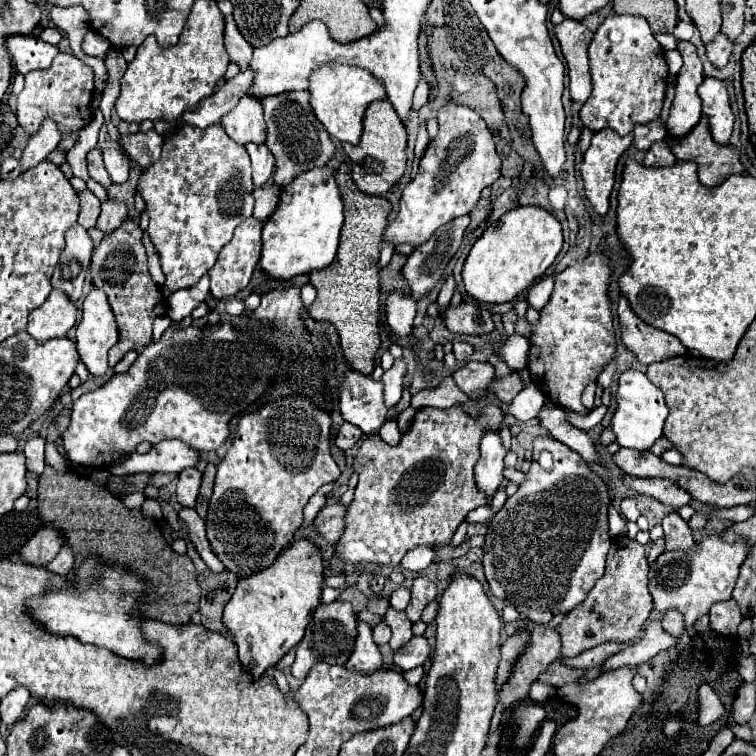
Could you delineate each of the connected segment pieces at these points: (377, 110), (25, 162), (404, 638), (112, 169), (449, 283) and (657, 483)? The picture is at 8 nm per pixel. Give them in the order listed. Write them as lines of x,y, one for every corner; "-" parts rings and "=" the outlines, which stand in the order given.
387,99
369,105
369,109
365,111
361,141
357,145
343,145
345,153
351,159
351,175
355,185
367,195
385,195
405,171
405,147
407,131
393,105
=
45,119
41,123
41,129
33,133
33,137
29,137
29,143
21,157
23,169
31,169
37,163
41,163
57,147
59,141
61,141
61,129
57,129
57,123
=
389,607
387,613
385,613
385,623
387,623
387,625
391,627
391,631
393,631
393,637
391,637
391,641
389,641
389,645
391,645
393,651
401,649
401,647
413,637
413,633
411,633
411,625
413,625
413,623
407,619
405,611
395,611
393,607
=
105,149
103,151
105,169
111,175
113,183
125,183
129,177
129,157
121,149
=
449,275
449,277
445,279
445,283
443,283
443,289
441,289
439,297
437,297
437,303
439,303
441,309
445,309
445,307
449,305
449,301
451,301
451,297
453,297
453,291
455,291
455,279
453,279
453,275
=
625,477
623,481
635,493
651,495
657,501
671,505
675,509
679,509
681,505
687,505
691,499
691,495
685,489
681,489
673,479
667,479
667,477

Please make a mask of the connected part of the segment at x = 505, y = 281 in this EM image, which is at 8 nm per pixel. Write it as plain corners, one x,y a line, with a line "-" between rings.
527,205
507,211
475,241
463,267
465,291
483,303
505,303
525,293
555,261
563,245
561,223
543,207

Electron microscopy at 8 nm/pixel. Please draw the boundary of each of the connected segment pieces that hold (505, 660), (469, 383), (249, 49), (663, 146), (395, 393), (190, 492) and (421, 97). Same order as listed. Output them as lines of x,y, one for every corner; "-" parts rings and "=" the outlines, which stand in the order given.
521,631
521,633
509,637
509,639
503,643
503,647
501,647
501,661
499,661
499,675
497,675
497,683
499,683
499,685
501,685
501,683
505,681
505,677
509,675
513,663
515,663
517,657
521,655
521,651
523,651
523,647
527,645
529,637
531,637
529,631
=
465,361
459,365
453,373
455,383
459,389
463,389
469,395
475,395
475,403
479,405
483,399
483,393
487,385
493,381
495,369
491,363
477,363
477,361
=
225,15
225,47
231,61
237,61
241,71
248,69
254,48
243,39
231,15
=
665,141
653,143
651,149
647,151
645,159
643,159
643,165
647,165
647,167
669,167
673,163
677,163
677,159
=
395,359
393,367
389,371
385,371
383,375
383,385
385,385
385,405
391,407
401,399
401,391
403,391
403,379
407,373
407,361
=
187,467
177,477
177,501
183,507
195,507
199,485
201,485
201,471
195,467
=
421,77
419,85
417,85
417,89
415,89
415,97
413,97
413,111
419,111
419,109
427,103
427,99
429,99
429,85
427,85
427,81

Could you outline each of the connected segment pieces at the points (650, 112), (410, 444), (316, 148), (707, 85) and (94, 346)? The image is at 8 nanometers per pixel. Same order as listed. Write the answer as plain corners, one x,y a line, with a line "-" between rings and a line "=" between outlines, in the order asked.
611,15
597,29
591,45
589,45
589,63
593,77
593,93
585,101
581,109
581,121
591,131
601,131
605,127
615,129
619,135
627,135
633,131
637,123
649,123
661,113
663,97
665,97
665,79
667,79
667,63
663,57
663,49
653,37
649,23
637,15
=
487,403
483,409
479,409
477,417
465,413
459,405
453,405
449,409
423,407
417,411
409,431
401,437
401,443
397,447
383,443
379,435
371,435
369,439
365,439
353,463
353,469
359,473
359,485
345,517
345,533
337,543
337,555
345,563
353,565
397,567
403,555
417,545
447,545
455,529
465,521
467,513
487,503
485,495
475,487
473,467
479,457
481,437
491,431
501,431
503,419
503,411
493,403
=
293,91
293,93
263,97
261,103
265,109
265,121
267,121
265,145
271,149
275,157
273,181
277,187
289,185
293,177
297,177
299,173
327,165
327,161
335,153
335,147
329,133
317,121
313,109
309,107
309,91
=
705,77
699,85
699,97
703,101
703,113
709,117
713,139
725,145
733,131
735,115
731,111
727,83
715,77
=
93,287
83,301
81,321
77,325
77,349
81,355
81,363
93,377
105,375
107,353
117,339
119,333
111,305
105,293

